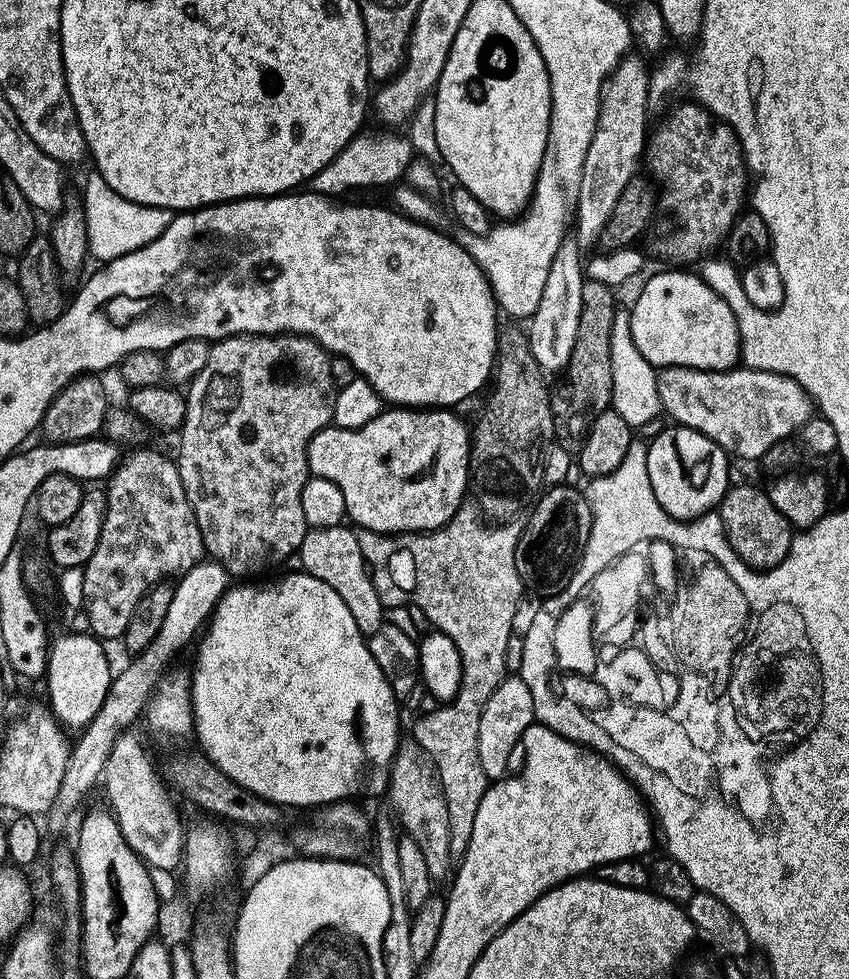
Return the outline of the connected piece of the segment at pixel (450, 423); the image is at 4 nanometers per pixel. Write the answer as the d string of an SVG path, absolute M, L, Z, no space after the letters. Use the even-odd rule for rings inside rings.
M385 410L380 413L378 418L374 418L366 426L346 430L345 428L331 427L325 428L318 433L314 439L308 443L308 466L311 475L317 480L329 480L342 490L346 498L347 519L351 521L357 529L365 532L381 532L384 536L394 536L397 534L427 534L437 532L440 528L445 528L458 514L460 507L466 503L464 496L470 488L470 473L472 470L472 437L473 433L462 421L456 417L457 413L452 410Z

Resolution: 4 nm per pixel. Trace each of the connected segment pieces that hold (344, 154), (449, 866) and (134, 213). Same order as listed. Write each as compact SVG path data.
M367 134L357 136L340 152L334 163L311 180L310 190L316 195L342 198L345 197L342 195L352 190L397 185L415 161L416 153L408 139L396 136L398 134L388 135L392 136L367 136Z
M405 739L396 752L396 758L392 763L391 770L391 782L388 785L386 793L387 800L390 800L390 804L399 817L396 817L397 823L403 828L403 831L407 834L407 837L414 839L420 852L424 856L428 865L428 872L432 876L435 883L449 881L454 872L454 860L452 864L452 851L454 851L454 845L452 843L452 827L450 826L449 818L449 806L445 802L443 796L443 789L440 786L439 779L436 775L435 764L425 752L421 749L419 743L415 739Z
M94 172L91 175L86 186L84 207L89 228L89 251L95 259L97 257L100 262L107 262L115 260L117 255L123 255L126 248L125 245L116 245L118 238L122 238L123 242L128 244L126 246L144 247L153 244L172 225L175 213L164 208L132 203L122 198L116 191L110 190L100 173Z

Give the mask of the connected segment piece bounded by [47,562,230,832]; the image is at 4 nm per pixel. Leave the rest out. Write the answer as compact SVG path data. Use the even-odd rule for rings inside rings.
M201 562L189 572L179 577L176 584L174 602L170 605L170 614L166 614L166 622L162 622L162 630L158 638L145 652L139 653L136 660L124 673L117 675L112 681L112 689L94 722L85 728L80 740L75 741L68 758L68 769L62 778L62 786L56 799L51 801L48 824L54 831L60 832L68 824L68 819L80 808L80 803L87 798L92 787L97 787L104 774L104 767L123 732L133 727L136 719L145 715L148 701L152 699L156 687L164 679L172 659L191 642L201 635L202 629L211 621L212 613L220 604L222 597L228 593L230 577L227 569L219 562Z

